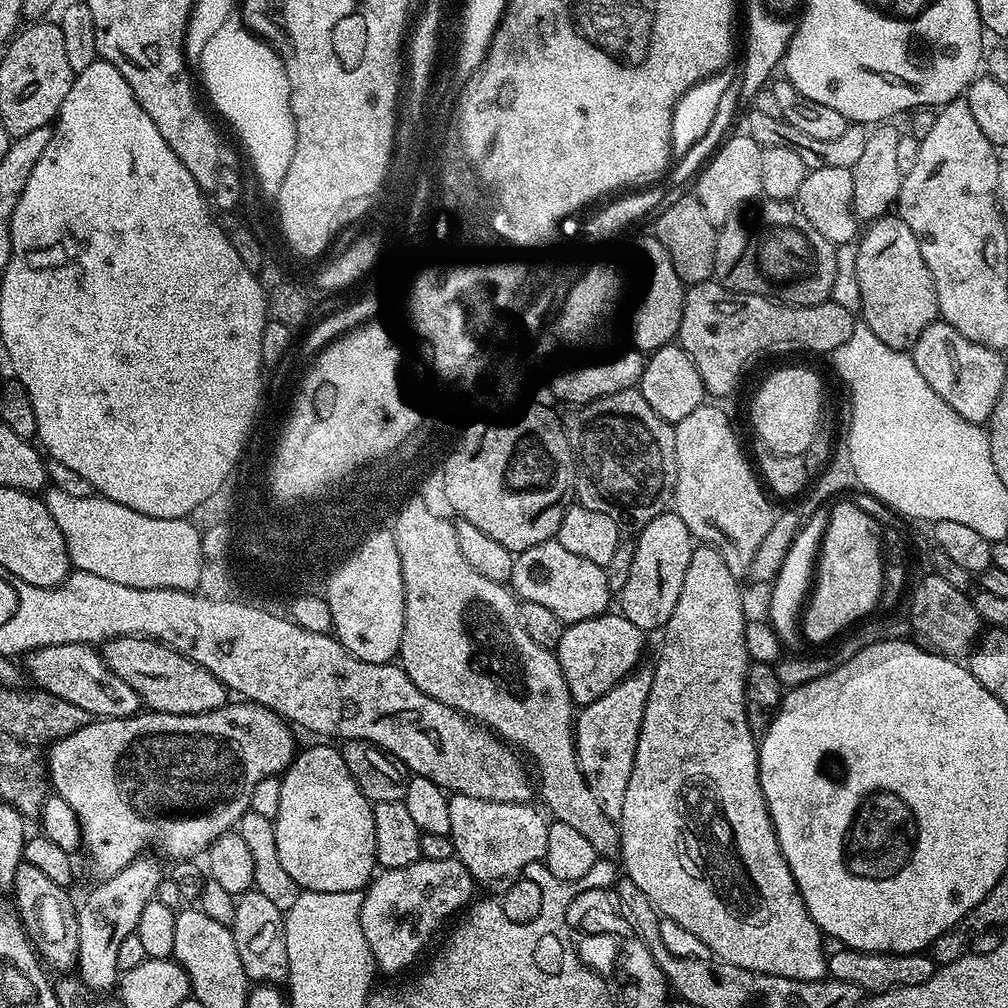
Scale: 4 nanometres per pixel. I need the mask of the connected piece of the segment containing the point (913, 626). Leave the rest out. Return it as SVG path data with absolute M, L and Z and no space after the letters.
M928 574L913 590L912 609L906 616L910 621L910 632L915 643L928 652L938 652L949 658L960 658L971 652L982 632L982 621L971 599L950 586L946 578L935 574Z

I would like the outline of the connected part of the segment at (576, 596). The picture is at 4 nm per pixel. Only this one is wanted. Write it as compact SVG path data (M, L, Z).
M554 538L515 553L510 587L521 601L538 602L538 606L546 606L546 610L558 614L566 626L605 615L609 611L608 603L614 600L614 594L608 589L607 571L566 550Z

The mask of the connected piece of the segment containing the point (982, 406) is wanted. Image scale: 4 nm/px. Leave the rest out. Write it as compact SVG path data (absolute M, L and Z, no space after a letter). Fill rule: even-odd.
M937 318L930 326L926 326L926 330L922 330L922 334L918 334L915 344L910 349L910 355L914 366L918 366L918 374L922 374L922 378L930 382L930 390L934 390L934 394L938 394L942 402L946 402L955 412L962 414L962 418L972 423L989 421L993 409L996 408L1001 386L1006 383L1004 360L1000 357L1003 355L997 349L987 348L978 342L970 342L970 338L958 334L954 326Z

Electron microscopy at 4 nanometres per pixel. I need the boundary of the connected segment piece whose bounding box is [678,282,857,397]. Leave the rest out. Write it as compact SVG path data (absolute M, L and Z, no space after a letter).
M719 282L694 284L685 291L680 347L690 354L709 397L728 396L740 384L751 360L767 352L825 352L831 354L850 338L857 321L853 313L831 302L814 306L782 304L758 294L732 292Z

